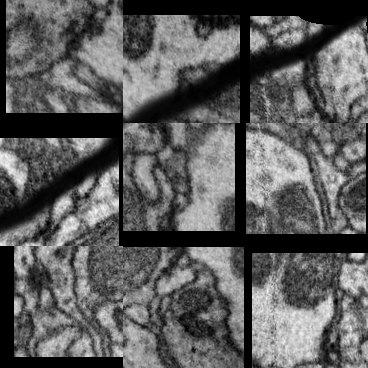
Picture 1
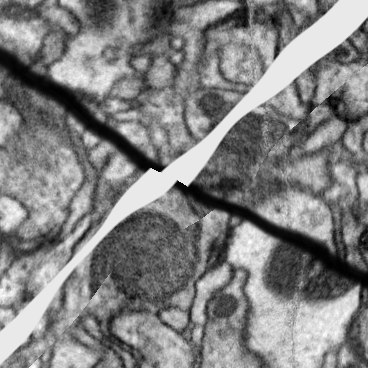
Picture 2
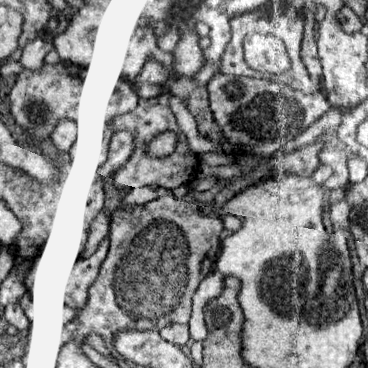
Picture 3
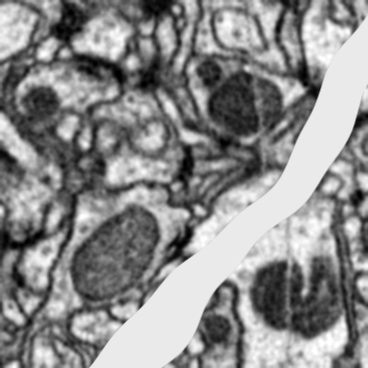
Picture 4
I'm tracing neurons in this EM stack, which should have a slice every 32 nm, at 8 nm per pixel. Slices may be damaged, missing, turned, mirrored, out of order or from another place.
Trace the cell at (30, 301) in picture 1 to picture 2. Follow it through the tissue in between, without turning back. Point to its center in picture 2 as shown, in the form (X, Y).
(6, 316)

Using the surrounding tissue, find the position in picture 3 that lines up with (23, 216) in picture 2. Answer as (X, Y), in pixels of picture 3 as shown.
(18, 227)

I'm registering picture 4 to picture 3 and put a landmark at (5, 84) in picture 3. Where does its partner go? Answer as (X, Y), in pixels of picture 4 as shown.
(14, 76)

